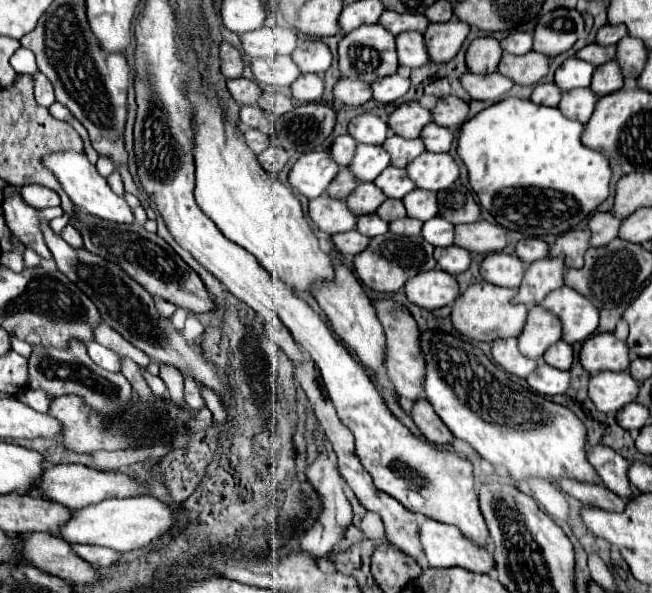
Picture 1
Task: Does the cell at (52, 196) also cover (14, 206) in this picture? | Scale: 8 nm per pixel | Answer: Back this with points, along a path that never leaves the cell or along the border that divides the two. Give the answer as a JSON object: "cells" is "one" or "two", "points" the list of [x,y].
{"cells":"two","points":[[18,189],[22,199],[30,207],[35,207],[37,210],[61,206]]}

